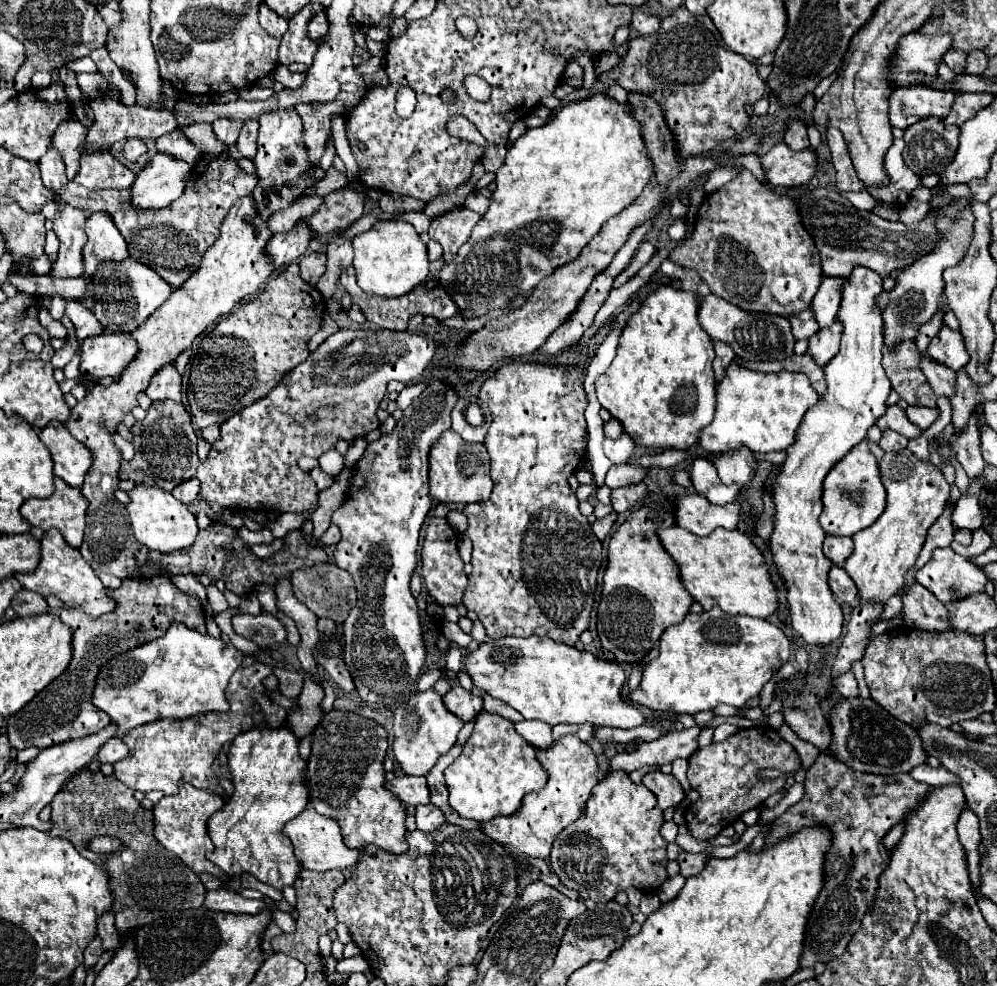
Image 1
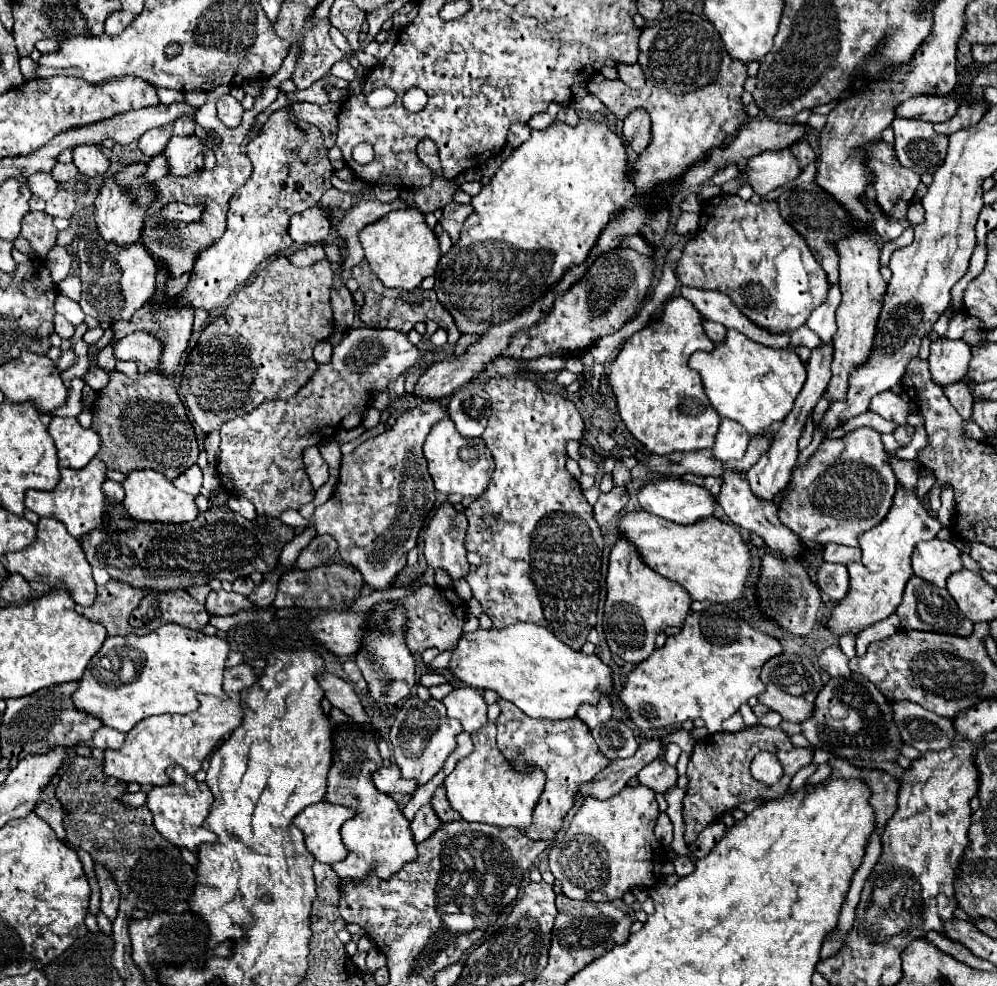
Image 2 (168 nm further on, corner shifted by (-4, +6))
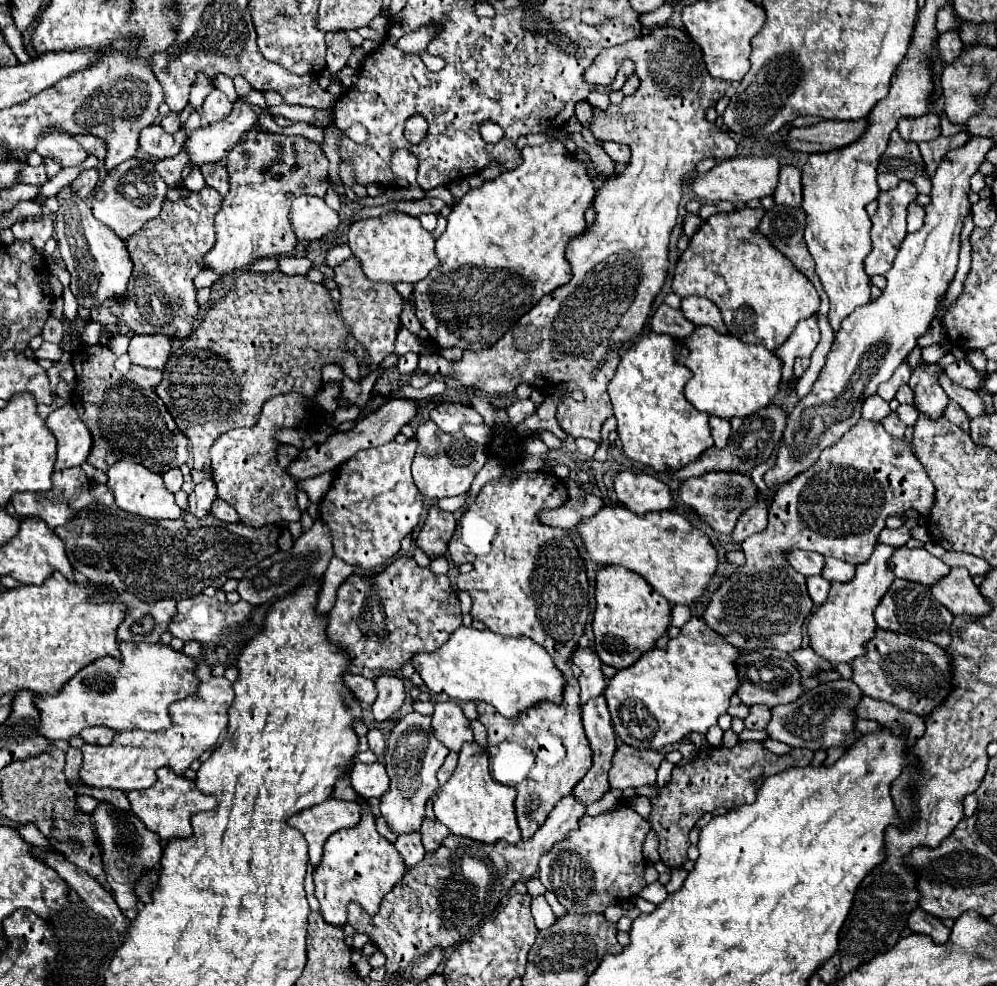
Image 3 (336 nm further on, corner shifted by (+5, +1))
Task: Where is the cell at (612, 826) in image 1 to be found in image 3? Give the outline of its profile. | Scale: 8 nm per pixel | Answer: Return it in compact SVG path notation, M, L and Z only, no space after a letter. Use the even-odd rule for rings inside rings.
M626 806L594 818L584 816L578 830L572 830L566 840L540 858L538 878L570 912L604 912L608 906L636 896L646 886L642 844L648 832L650 824Z

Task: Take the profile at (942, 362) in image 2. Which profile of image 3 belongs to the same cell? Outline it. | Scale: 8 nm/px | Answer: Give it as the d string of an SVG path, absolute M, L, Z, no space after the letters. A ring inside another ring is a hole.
M922 362L920 368L916 368L908 380L908 386L914 392L914 406L918 412L928 416L930 420L938 420L944 416L944 408L948 406L948 396L938 384L938 374L944 372L936 364Z

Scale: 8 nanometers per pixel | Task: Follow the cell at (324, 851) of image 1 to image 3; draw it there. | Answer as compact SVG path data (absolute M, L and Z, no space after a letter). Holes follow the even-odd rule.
M326 800L322 804L310 806L294 816L288 818L288 824L304 834L308 840L310 864L318 866L322 860L324 842L330 834L342 828L354 828L360 822L360 804L358 802L344 802L344 800Z

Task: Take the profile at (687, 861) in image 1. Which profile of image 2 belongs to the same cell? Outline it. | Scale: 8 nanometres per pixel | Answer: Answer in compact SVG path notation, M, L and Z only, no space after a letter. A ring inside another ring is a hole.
M679 855L677 859L673 859L673 865L675 865L675 873L677 873L679 877L689 875L689 873L695 871L695 863L691 861L689 855Z

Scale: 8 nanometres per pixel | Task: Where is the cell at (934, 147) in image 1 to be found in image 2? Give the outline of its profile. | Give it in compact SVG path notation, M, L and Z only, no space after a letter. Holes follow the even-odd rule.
M895 119L893 131L895 151L901 165L917 171L919 175L935 173L943 165L949 137L935 133L929 121Z

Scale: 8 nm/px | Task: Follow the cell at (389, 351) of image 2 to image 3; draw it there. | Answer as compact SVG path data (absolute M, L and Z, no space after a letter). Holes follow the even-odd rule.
M334 382L326 384L312 398L312 408L306 406L308 398L302 394L296 392L280 394L278 398L270 398L264 402L256 426L230 430L214 442L210 456L212 456L212 478L218 488L218 498L226 500L238 512L242 522L260 528L264 524L276 524L280 520L286 522L300 520L300 510L296 506L296 482L288 476L284 468L278 466L276 448L280 442L274 438L274 434L280 428L296 428L300 420L306 424L314 424L318 416L334 412L338 408L336 404L338 394L340 394L340 384Z

